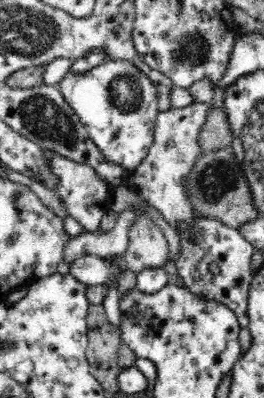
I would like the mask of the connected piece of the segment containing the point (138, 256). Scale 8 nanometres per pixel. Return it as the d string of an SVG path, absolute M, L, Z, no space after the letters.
M141 218L133 225L129 247L121 256L121 264L135 273L137 279L145 270L165 267L171 255L164 231L151 218Z

